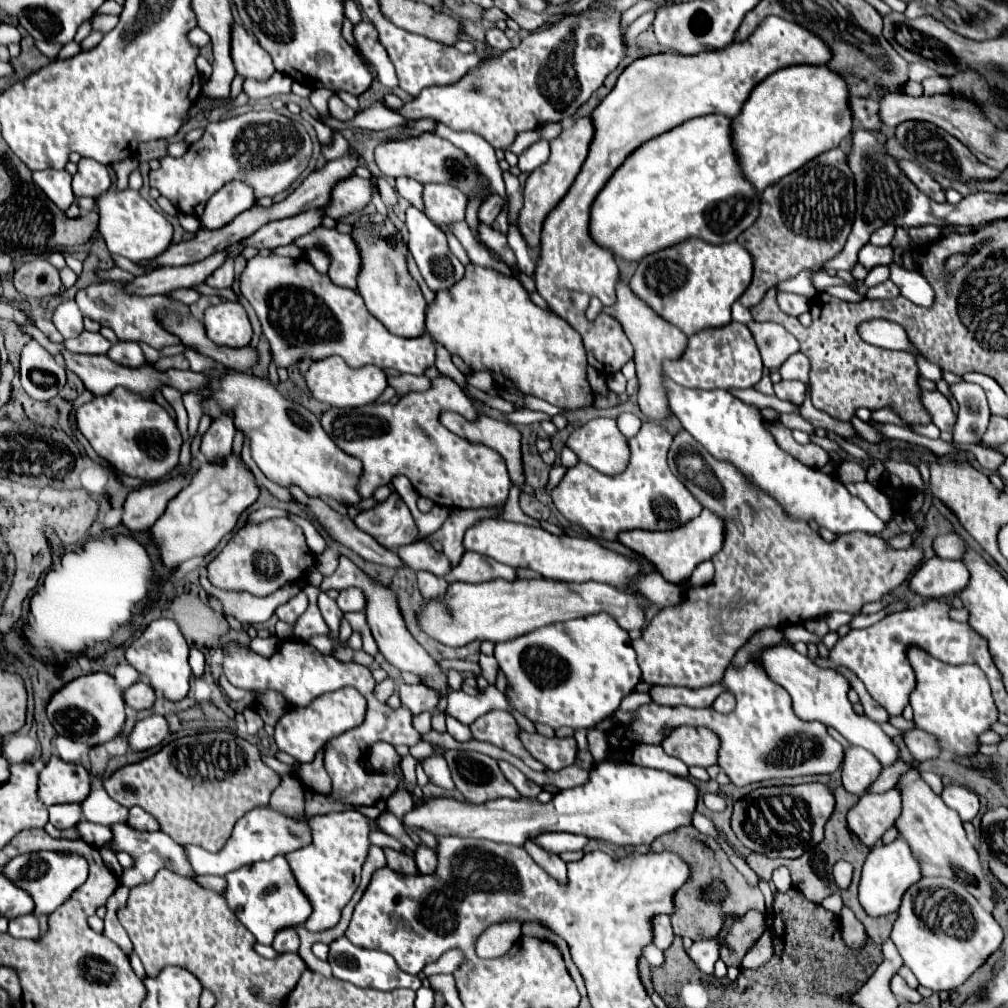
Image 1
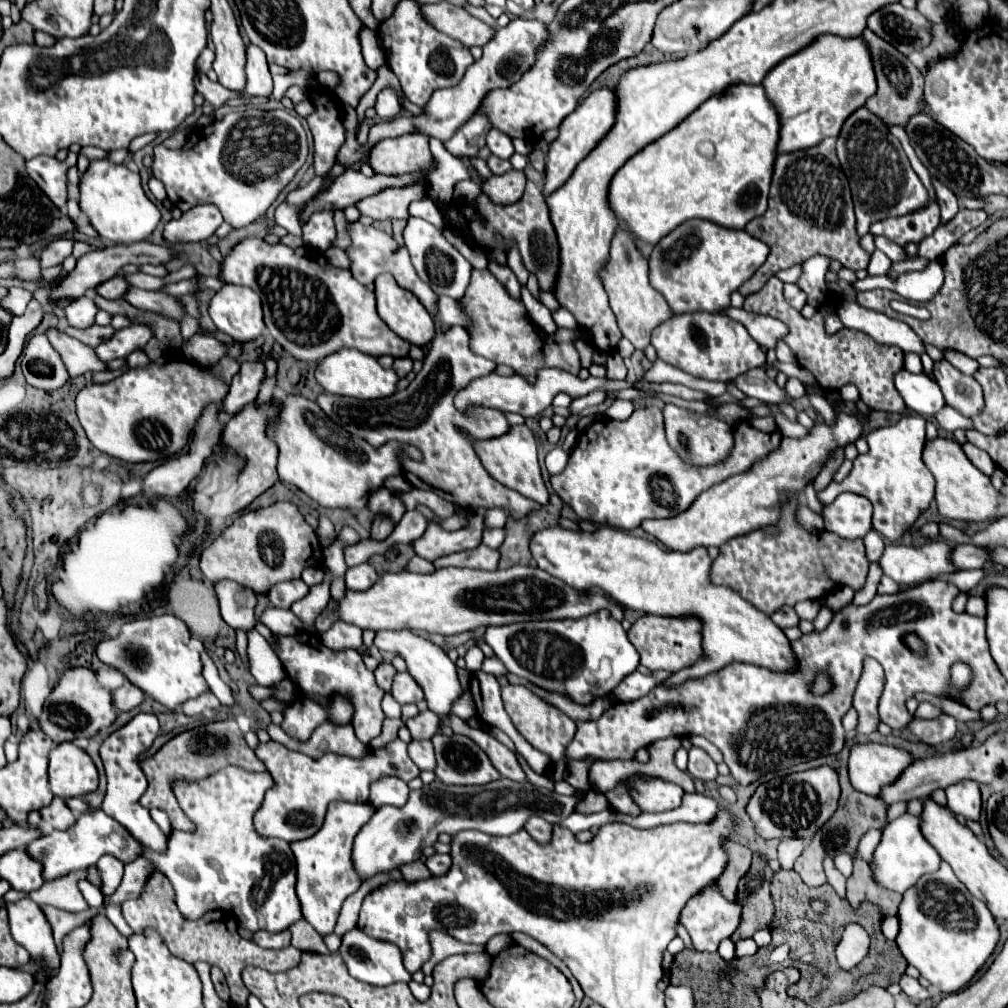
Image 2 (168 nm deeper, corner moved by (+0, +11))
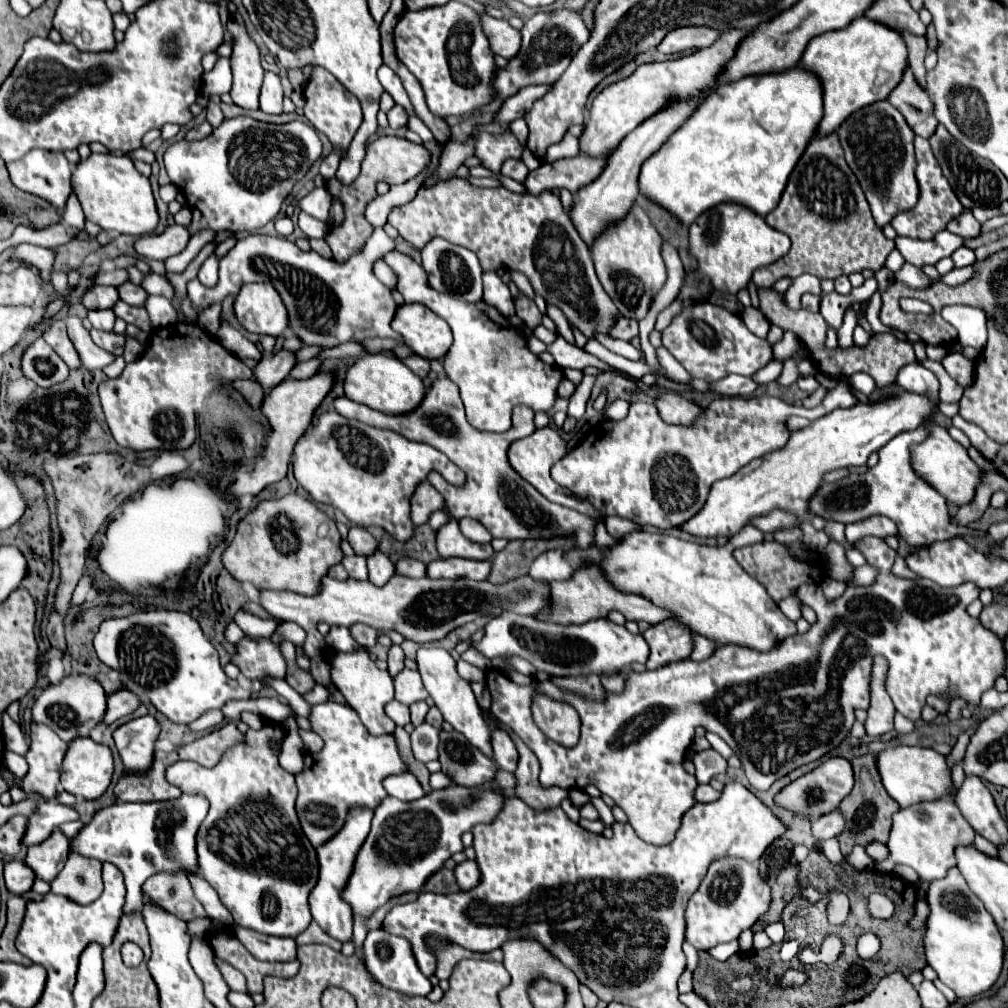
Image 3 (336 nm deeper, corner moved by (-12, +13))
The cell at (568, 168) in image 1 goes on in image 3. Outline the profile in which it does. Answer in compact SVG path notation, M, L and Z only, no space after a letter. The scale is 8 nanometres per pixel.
M728 30L720 36L720 40L716 40L708 48L696 50L690 56L682 56L676 60L642 64L636 68L632 76L606 86L592 102L590 118L580 136L580 154L586 154L590 158L604 158L622 142L626 134L630 134L642 122L642 118L652 116L654 110L658 110L658 106L664 108L664 104L674 96L686 98L708 88L714 82L720 68L724 66L724 62L730 60L730 56L734 56L734 50L744 36L744 30Z

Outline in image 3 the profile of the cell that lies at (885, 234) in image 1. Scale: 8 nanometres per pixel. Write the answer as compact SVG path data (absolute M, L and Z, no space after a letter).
M916 136L914 138L914 148L916 148L916 160L918 160L916 176L918 176L918 184L920 184L920 200L910 212L902 212L902 214L894 216L894 220L890 224L894 226L898 236L908 236L908 238L916 238L916 240L932 240L940 230L946 228L946 224L954 216L962 214L964 206L956 200L954 190L950 188L948 180L944 178L942 170L938 168L938 162L934 160L934 154L930 150L928 140L922 138L922 136Z

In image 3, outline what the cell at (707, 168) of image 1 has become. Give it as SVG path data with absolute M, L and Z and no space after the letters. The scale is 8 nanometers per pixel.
M790 68L782 74L748 76L720 88L722 94L710 94L690 120L684 122L640 168L640 194L676 216L684 226L690 226L702 212L726 202L746 206L758 216L772 212L778 206L798 156L816 134L816 126L822 118L822 88L818 78L806 70Z

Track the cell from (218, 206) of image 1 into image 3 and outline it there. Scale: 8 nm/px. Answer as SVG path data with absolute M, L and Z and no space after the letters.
M168 226L162 234L158 236L142 236L134 248L138 254L142 254L148 260L166 260L186 248L190 240L190 230L188 226Z

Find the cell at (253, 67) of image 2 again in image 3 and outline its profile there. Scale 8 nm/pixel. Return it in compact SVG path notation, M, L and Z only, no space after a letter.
M274 72L264 74L264 84L260 92L260 108L270 114L282 112L282 84L280 84L278 74Z

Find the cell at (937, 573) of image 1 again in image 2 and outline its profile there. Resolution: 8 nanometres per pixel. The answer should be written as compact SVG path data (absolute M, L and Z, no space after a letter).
M960 544L952 552L952 560L958 566L958 570L972 570L972 568L984 568L990 560L990 552L986 546L974 546L974 544Z

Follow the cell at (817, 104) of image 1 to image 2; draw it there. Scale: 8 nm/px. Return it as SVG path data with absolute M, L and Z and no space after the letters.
M818 36L810 46L774 66L762 86L782 118L778 152L812 148L826 136L836 136L842 122L876 94L870 48L860 36Z

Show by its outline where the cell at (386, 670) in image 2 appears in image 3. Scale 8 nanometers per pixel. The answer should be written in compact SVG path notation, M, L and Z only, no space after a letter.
M392 646L388 652L388 672L394 678L400 670L404 670L404 652L400 646Z

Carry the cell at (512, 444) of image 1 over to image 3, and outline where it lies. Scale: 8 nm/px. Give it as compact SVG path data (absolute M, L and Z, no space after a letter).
M546 426L546 428L540 428L540 430L534 430L530 436L526 438L520 438L516 442L510 444L510 450L508 450L508 460L510 460L510 466L528 482L532 484L542 496L546 496L550 502L558 502L566 508L572 508L576 512L582 512L586 516L592 516L592 518L598 518L600 514L592 508L590 502L584 502L584 500L578 500L574 494L570 494L566 488L558 486L552 478L550 478L550 468L554 462L558 462L560 458L566 456L566 442L560 438L558 430Z

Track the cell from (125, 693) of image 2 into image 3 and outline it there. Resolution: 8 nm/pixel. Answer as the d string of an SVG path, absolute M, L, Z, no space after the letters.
M122 688L114 694L110 694L104 724L110 724L110 722L118 720L120 716L126 716L126 714L134 712L138 706L140 706L140 698L134 692L130 692L128 688Z

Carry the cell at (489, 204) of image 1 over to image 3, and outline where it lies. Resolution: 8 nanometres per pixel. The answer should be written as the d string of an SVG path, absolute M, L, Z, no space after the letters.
M574 156L564 158L554 164L542 164L540 168L532 170L524 180L524 188L528 194L538 196L542 190L556 190L566 188L576 194L582 186L590 184L606 164L606 158L594 160L588 156Z

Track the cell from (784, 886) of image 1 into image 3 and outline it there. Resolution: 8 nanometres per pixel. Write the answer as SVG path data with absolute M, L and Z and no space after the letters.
M838 810L830 812L830 816L822 816L812 822L812 836L822 844L828 838L834 838L844 828L842 814Z

